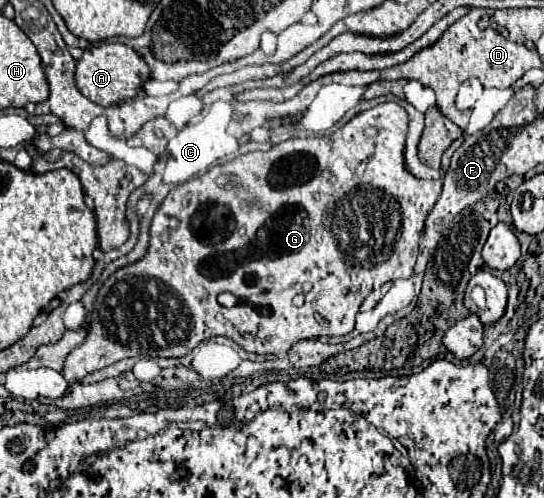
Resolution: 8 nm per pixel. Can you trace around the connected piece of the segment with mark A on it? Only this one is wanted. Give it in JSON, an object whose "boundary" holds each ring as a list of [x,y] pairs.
{"boundary":[[[101,42],[85,48],[83,58],[77,62],[75,76],[77,88],[95,104],[107,108],[117,106],[123,100],[135,98],[143,90],[143,84],[151,78],[151,70],[133,48],[119,42]]]}

